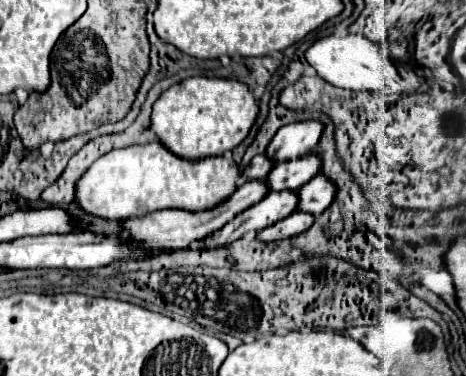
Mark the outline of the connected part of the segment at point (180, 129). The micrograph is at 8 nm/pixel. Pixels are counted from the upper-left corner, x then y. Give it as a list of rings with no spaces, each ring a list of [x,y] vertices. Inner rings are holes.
[[[190,77],[158,97],[150,115],[150,131],[168,151],[184,159],[204,159],[240,145],[254,125],[256,115],[258,105],[248,85],[232,79]]]

